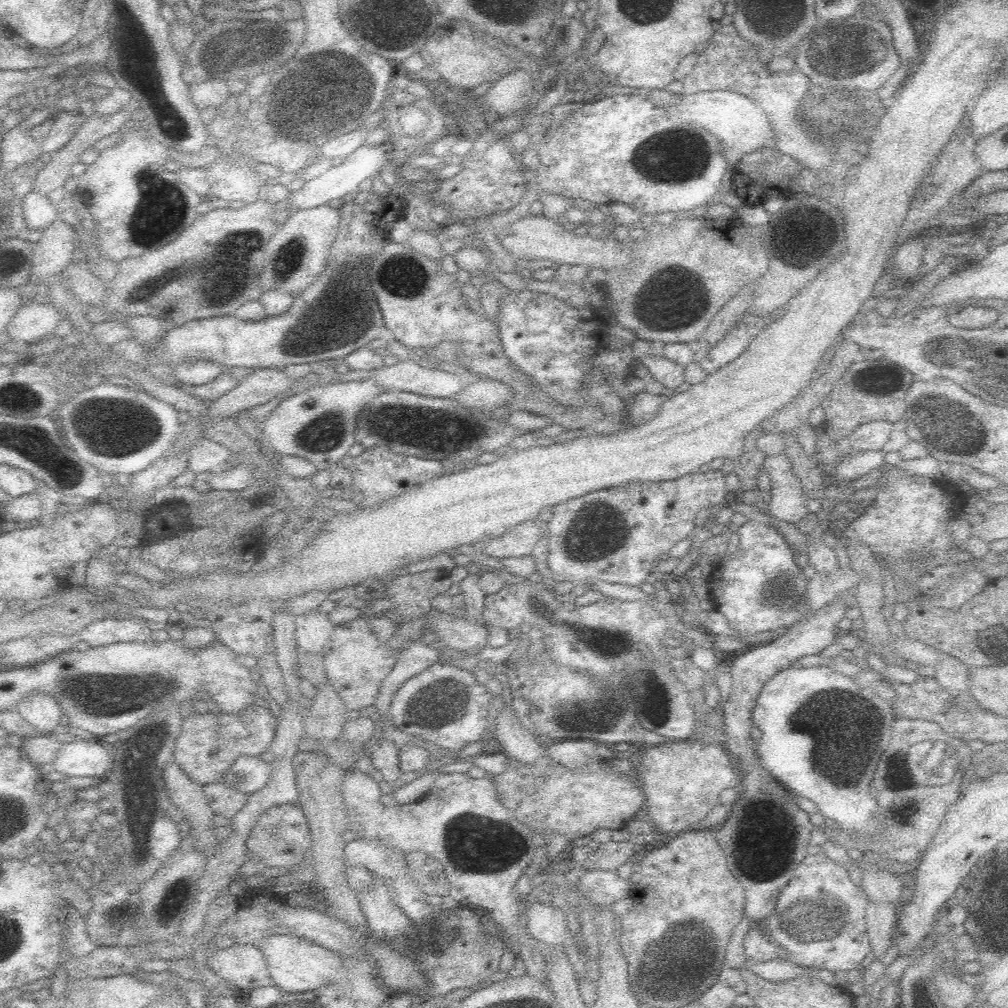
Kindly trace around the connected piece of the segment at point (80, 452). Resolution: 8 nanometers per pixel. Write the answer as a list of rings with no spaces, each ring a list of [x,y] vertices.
[[[95,379],[85,390],[74,394],[59,409],[62,419],[62,432],[67,447],[84,462],[102,470],[108,480],[117,475],[121,479],[133,476],[146,470],[154,461],[162,458],[169,448],[177,441],[180,434],[180,424],[176,424],[176,409],[167,406],[162,400],[152,398],[144,390],[134,390],[126,386],[116,386],[114,380]]]

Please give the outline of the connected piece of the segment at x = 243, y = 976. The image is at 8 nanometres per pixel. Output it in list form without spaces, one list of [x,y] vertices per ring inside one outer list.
[[[234,944],[226,950],[220,950],[208,960],[208,966],[220,978],[234,982],[242,990],[268,986],[272,982],[270,974],[268,974],[264,952],[260,948],[256,948],[256,945]]]

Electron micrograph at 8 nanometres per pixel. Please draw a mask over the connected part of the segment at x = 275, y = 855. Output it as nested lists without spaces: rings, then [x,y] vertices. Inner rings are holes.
[[[280,804],[280,806],[272,806],[268,812],[264,812],[258,819],[258,824],[251,828],[250,838],[248,838],[248,850],[262,858],[266,864],[266,868],[294,868],[300,864],[300,858],[304,856],[304,852],[310,848],[310,828],[308,821],[302,808],[296,804]]]

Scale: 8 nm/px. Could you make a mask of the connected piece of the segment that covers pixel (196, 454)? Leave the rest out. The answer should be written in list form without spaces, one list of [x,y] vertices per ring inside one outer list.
[[[200,437],[190,449],[188,468],[194,472],[212,470],[216,464],[224,462],[228,456],[232,456],[228,447],[224,448],[220,443]]]

